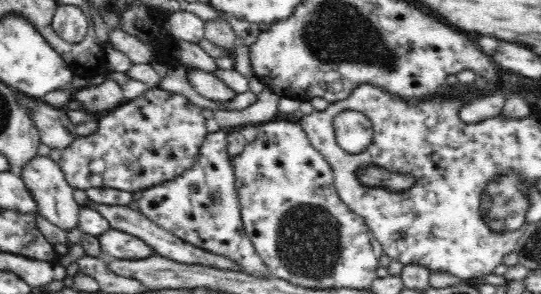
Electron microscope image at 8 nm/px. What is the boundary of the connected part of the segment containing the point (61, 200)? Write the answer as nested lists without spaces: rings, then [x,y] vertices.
[[[35,156],[26,165],[27,167],[23,167],[17,175],[23,180],[27,190],[31,191],[33,200],[35,200],[35,204],[39,208],[39,215],[60,227],[67,234],[69,231],[77,229],[81,207],[77,205],[77,201],[73,198],[74,189],[67,184],[59,164],[46,156]]]

